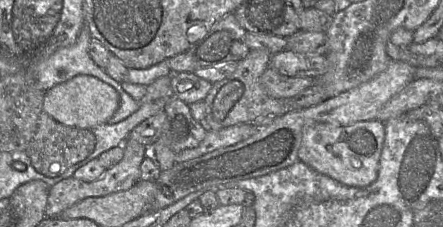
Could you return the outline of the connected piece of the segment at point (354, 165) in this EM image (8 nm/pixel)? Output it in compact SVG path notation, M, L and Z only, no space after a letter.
M377 119L341 126L318 123L304 130L298 157L301 162L343 185L364 188L373 183L385 139L385 123Z

